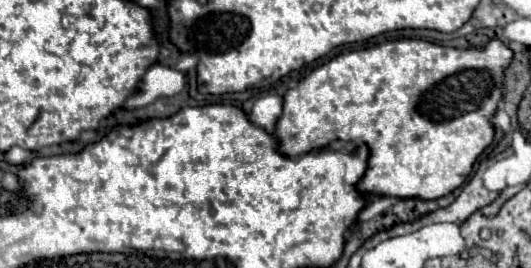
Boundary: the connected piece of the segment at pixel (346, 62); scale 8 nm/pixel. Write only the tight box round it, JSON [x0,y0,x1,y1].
[276,39,514,199]

